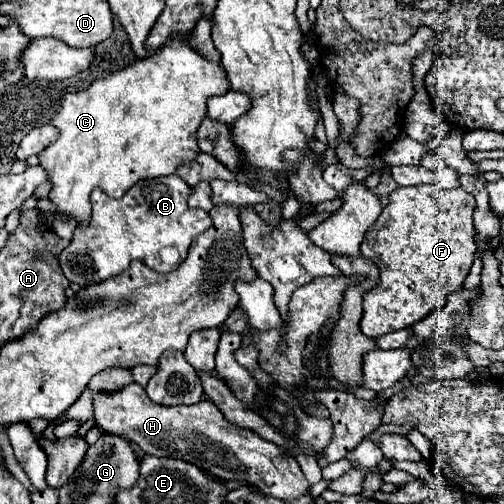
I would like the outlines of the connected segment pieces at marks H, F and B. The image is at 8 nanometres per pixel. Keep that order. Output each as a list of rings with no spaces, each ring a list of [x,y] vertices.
[[[129,384],[123,392],[115,392],[115,396],[95,396],[95,422],[103,432],[129,440],[145,454],[185,460],[221,480],[253,484],[265,496],[297,500],[311,486],[295,458],[279,456],[277,444],[263,440],[253,430],[227,422],[211,400],[201,400],[193,406],[163,406],[147,400],[139,384]]]
[[[419,184],[411,188],[397,188],[389,194],[389,204],[383,208],[373,226],[373,232],[377,232],[377,236],[369,236],[361,244],[361,254],[365,258],[371,258],[381,272],[379,286],[363,296],[363,316],[359,328],[365,336],[379,338],[387,332],[413,326],[431,310],[441,308],[445,304],[445,298],[463,286],[477,250],[473,210],[475,198],[463,188],[443,190],[435,184]]]
[[[177,174],[165,178],[141,180],[119,200],[109,198],[107,194],[99,192],[99,188],[93,190],[89,196],[93,206],[91,224],[87,228],[75,228],[71,244],[59,254],[59,264],[65,278],[79,286],[95,284],[127,270],[133,260],[141,260],[147,268],[155,272],[173,272],[187,258],[187,252],[195,242],[195,238],[212,226],[210,215],[201,208],[189,208],[187,198],[189,198],[189,186],[183,184],[183,180]]]

